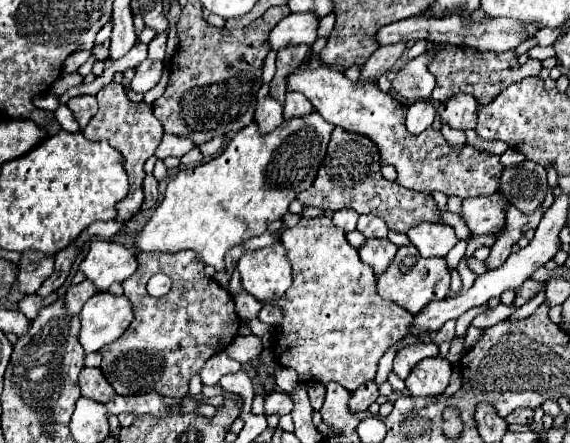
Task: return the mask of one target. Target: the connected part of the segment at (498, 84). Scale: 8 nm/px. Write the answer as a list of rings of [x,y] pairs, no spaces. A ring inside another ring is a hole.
[[[447,45],[443,49],[435,49],[435,57],[429,63],[429,71],[437,79],[437,85],[435,85],[433,93],[431,93],[433,103],[445,103],[451,95],[469,93],[479,101],[479,105],[487,105],[503,89],[507,89],[507,85],[511,85],[515,81],[521,81],[525,77],[537,77],[539,71],[541,71],[541,61],[527,59],[527,63],[521,65],[517,61],[515,49],[507,51],[507,53],[493,53],[493,51],[479,53],[477,49],[471,49],[471,47]]]

